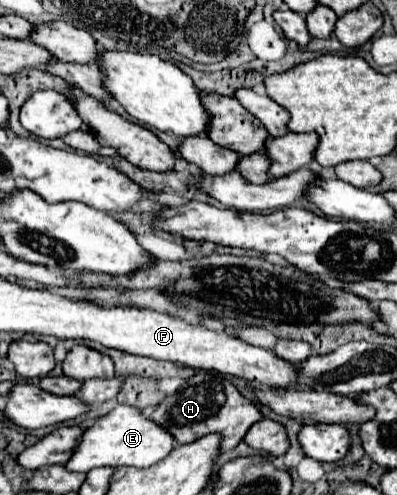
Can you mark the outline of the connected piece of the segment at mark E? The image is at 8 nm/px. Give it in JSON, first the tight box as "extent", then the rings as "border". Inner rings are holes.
{"extent":[65,404,173,474],"border":[[[121,404],[83,432],[81,442],[77,444],[73,456],[65,462],[65,468],[69,472],[83,472],[83,474],[97,466],[149,468],[157,460],[165,458],[165,454],[169,454],[171,450],[173,450],[173,436],[169,436],[169,432],[165,432],[151,420],[143,418],[137,408]]]}

